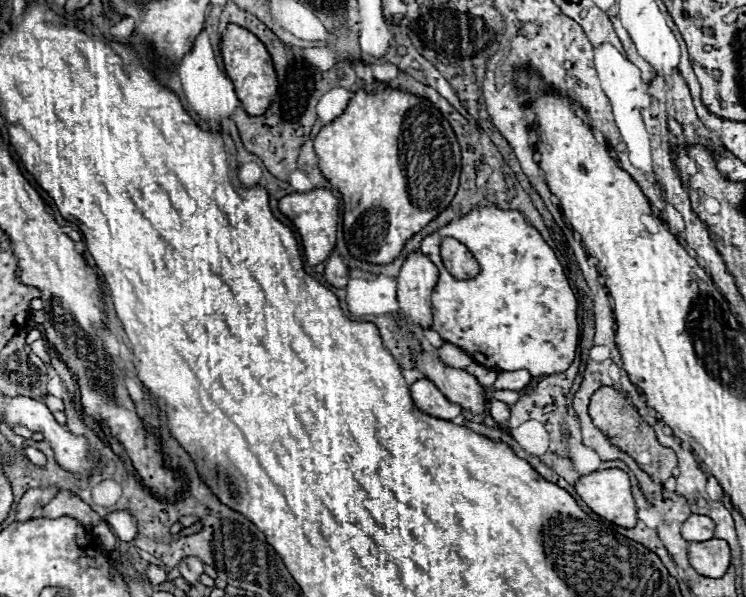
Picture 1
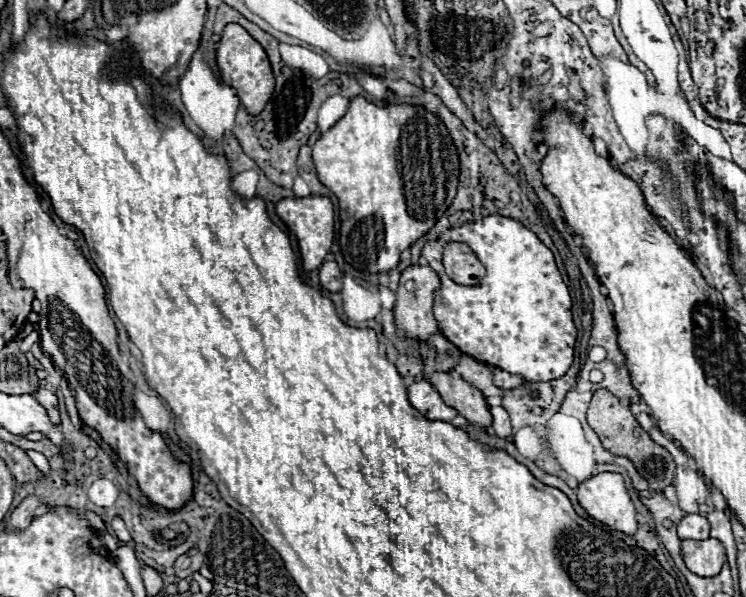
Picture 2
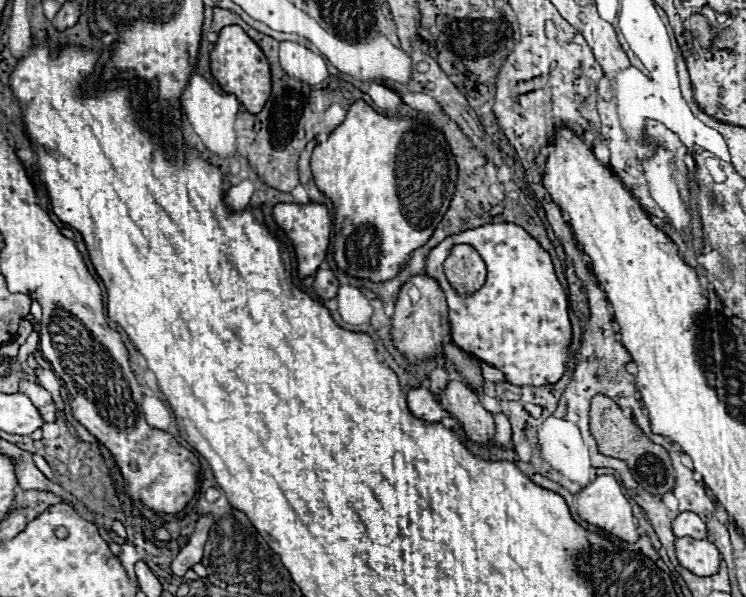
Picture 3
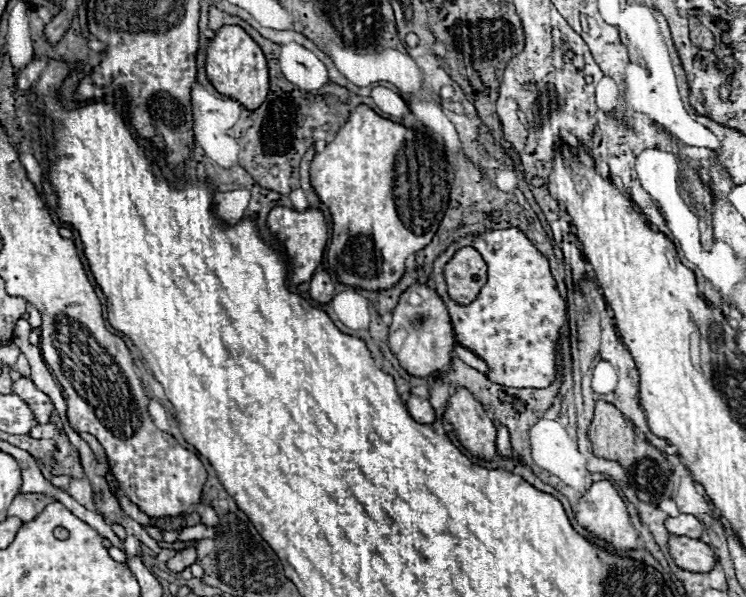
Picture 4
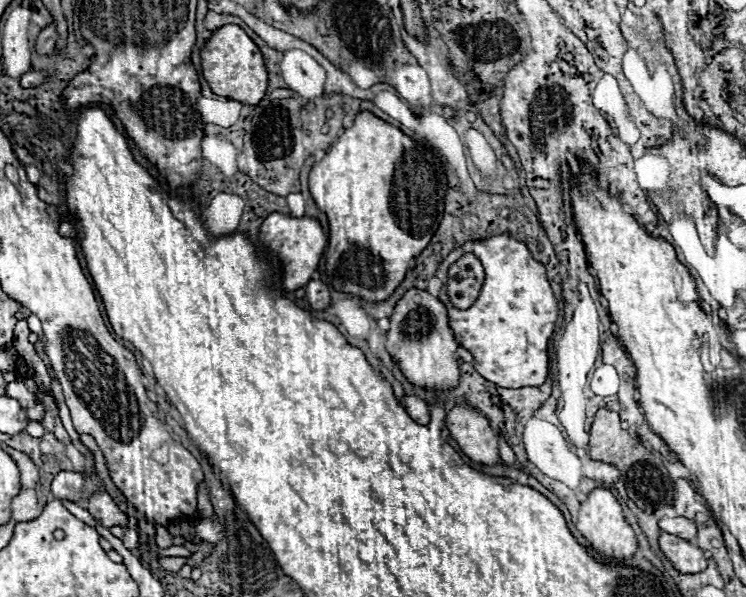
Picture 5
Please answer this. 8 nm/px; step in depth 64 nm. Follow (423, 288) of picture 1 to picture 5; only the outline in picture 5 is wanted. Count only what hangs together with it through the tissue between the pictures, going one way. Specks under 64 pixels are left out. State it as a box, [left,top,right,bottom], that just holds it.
[386,288,460,392]

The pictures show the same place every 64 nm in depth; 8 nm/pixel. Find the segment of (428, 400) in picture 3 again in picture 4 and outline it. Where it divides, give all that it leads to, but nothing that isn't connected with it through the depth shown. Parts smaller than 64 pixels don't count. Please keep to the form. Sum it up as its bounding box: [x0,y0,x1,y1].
[406,396,436,424]

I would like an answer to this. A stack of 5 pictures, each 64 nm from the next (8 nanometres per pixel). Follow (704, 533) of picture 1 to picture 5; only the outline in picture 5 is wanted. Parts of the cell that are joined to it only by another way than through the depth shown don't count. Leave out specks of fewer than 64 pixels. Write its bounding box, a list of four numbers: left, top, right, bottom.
[658,516,696,540]

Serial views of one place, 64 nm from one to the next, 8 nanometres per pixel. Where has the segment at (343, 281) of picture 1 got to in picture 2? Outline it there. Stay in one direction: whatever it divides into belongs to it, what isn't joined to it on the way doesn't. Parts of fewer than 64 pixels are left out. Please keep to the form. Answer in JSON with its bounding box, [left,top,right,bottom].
[320,260,344,292]

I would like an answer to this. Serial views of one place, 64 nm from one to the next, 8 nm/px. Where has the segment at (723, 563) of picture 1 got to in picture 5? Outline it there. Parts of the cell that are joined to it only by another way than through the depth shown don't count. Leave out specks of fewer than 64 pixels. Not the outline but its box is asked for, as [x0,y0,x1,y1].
[660,532,708,574]

